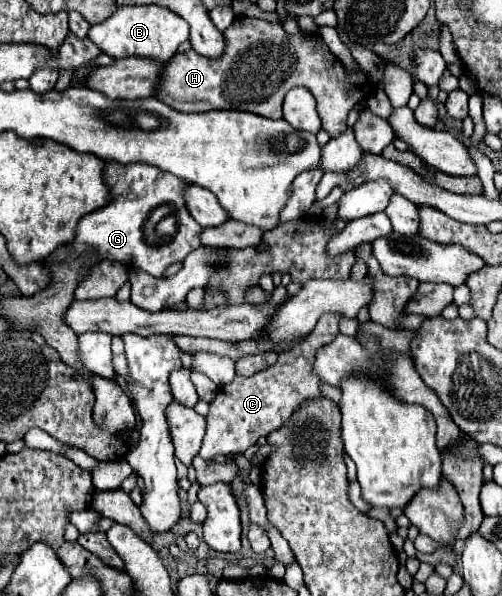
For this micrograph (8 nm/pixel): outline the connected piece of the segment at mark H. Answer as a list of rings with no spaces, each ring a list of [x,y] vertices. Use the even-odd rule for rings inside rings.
[[[237,17],[225,31],[225,41],[225,53],[217,59],[203,57],[193,49],[171,57],[171,61],[167,61],[161,69],[153,97],[183,113],[235,109],[279,119],[285,93],[293,87],[305,87],[317,101],[321,127],[331,137],[337,137],[347,129],[347,113],[375,87],[367,73],[361,69],[349,71],[343,63],[339,63],[327,45],[315,49],[315,35],[301,33],[287,37],[277,21],[269,23],[263,19]]]

